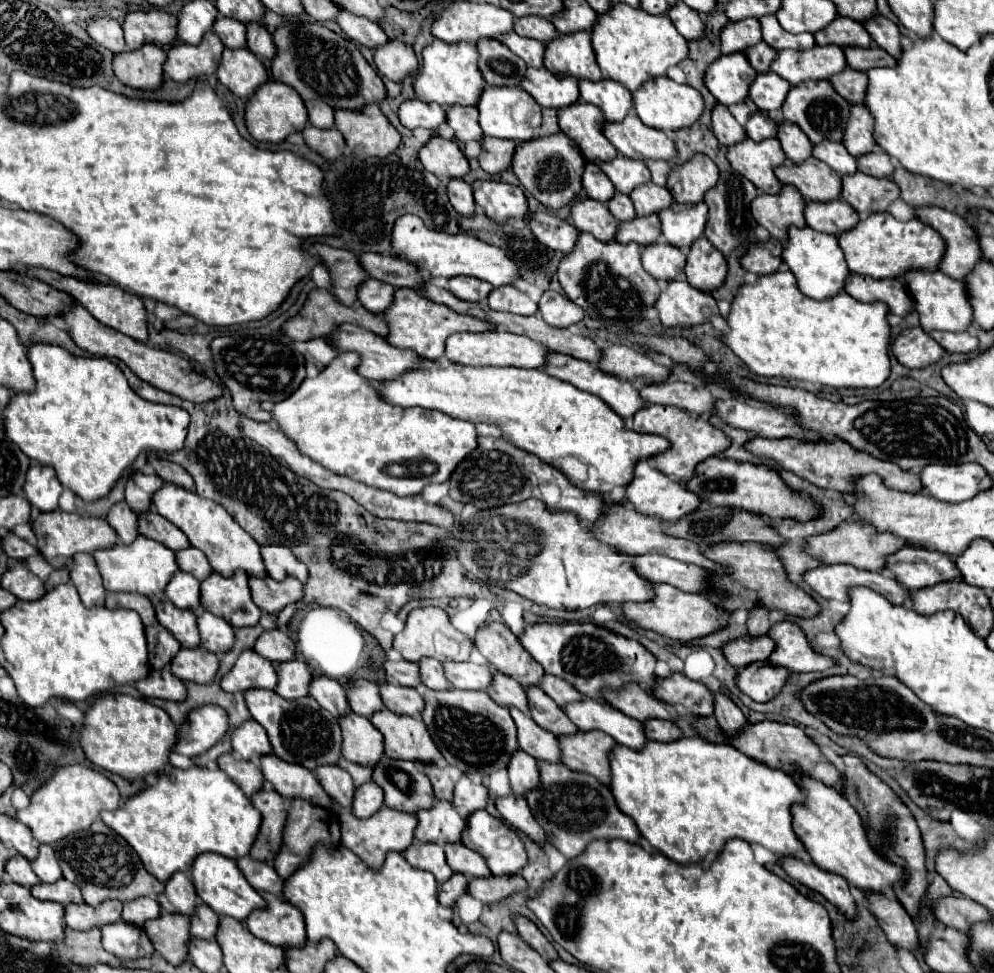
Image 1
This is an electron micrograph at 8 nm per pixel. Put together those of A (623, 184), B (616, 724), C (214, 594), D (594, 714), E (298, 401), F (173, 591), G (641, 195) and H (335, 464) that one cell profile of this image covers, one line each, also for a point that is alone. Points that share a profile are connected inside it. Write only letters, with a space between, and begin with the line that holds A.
A
B D
C
E H
F
G

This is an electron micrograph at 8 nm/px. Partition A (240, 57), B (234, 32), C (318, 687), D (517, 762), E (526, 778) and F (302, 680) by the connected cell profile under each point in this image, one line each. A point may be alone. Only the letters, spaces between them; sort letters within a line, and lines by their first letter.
A
B
C
D E
F

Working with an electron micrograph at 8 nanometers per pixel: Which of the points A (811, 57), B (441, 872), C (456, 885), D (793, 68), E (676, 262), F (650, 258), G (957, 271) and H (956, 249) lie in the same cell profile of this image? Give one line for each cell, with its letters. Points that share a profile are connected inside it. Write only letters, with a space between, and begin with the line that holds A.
A D
B
C
E F
G H

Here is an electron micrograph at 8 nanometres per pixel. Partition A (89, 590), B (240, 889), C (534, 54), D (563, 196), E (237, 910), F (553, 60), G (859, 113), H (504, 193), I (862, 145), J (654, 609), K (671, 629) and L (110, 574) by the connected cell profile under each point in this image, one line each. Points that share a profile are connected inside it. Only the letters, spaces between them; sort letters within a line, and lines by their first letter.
A
B E
C
D
F
G I
H
J K
L

